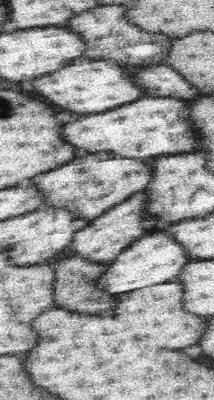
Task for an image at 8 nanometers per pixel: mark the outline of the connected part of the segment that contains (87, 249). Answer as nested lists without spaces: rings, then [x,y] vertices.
[[[138,192],[120,204],[108,208],[100,216],[84,222],[66,242],[68,252],[72,252],[74,257],[82,258],[92,264],[107,265],[114,260],[114,256],[118,256],[120,250],[124,250],[136,239],[155,232],[157,224],[154,222],[154,217],[146,215],[142,211],[142,204],[144,204],[144,196],[142,196],[142,192]]]

